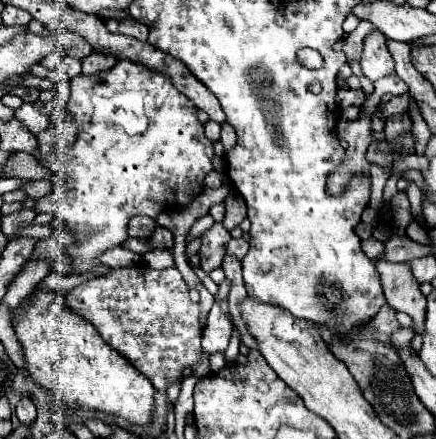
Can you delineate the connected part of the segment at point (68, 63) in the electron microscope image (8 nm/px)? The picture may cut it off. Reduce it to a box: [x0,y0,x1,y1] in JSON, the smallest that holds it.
[61,56,81,76]

